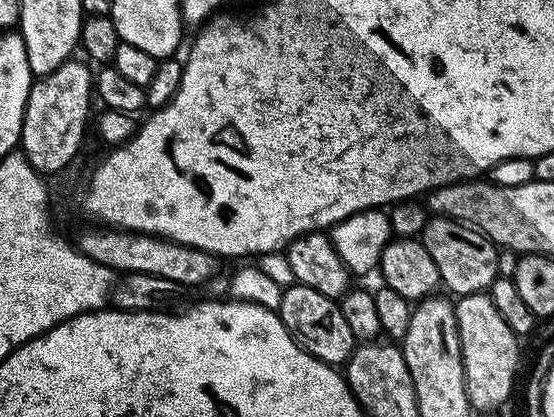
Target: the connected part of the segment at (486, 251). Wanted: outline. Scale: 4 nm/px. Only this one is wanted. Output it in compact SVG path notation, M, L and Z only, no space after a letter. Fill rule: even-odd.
M431 216L425 224L421 241L425 252L433 256L433 264L437 264L440 283L444 287L448 286L452 290L450 291L452 295L462 296L490 291L495 279L500 277L498 272L500 247L474 226L458 222L455 218Z

